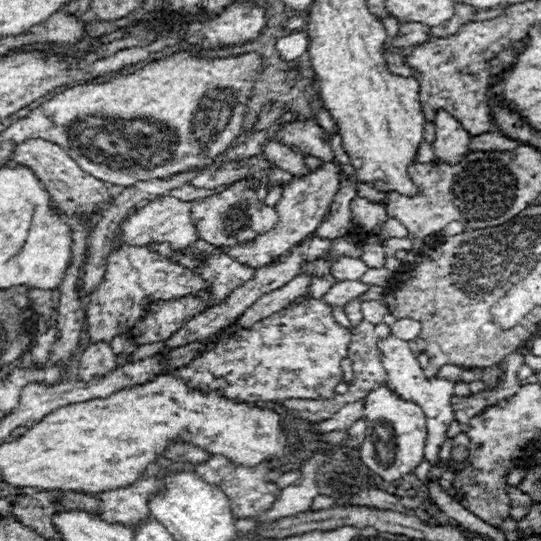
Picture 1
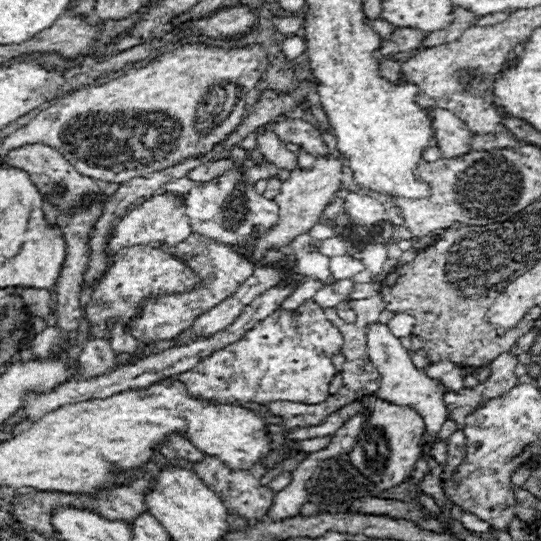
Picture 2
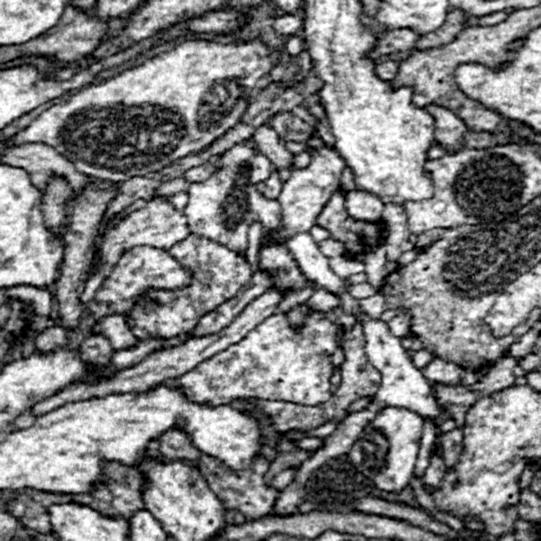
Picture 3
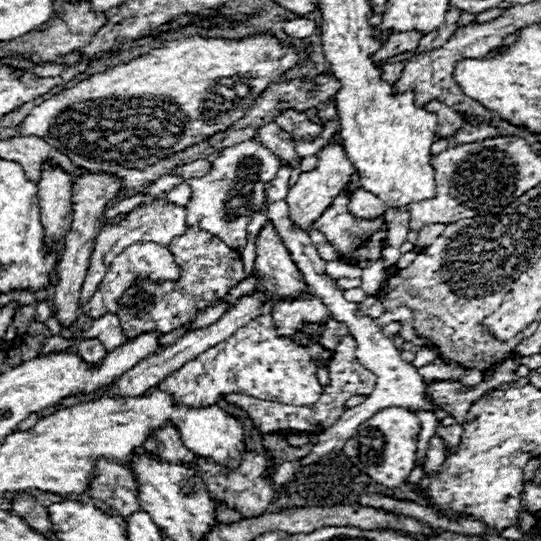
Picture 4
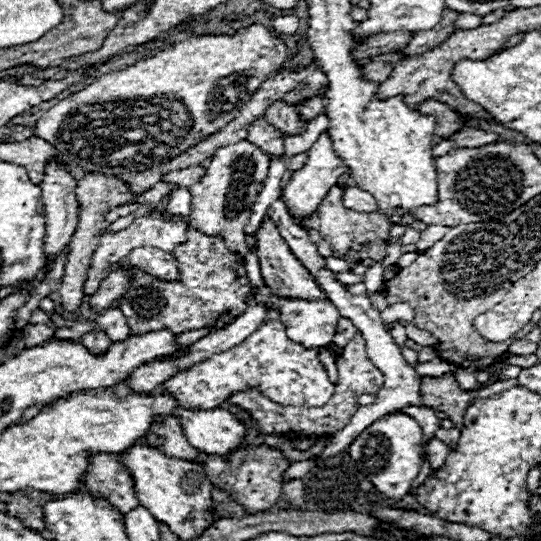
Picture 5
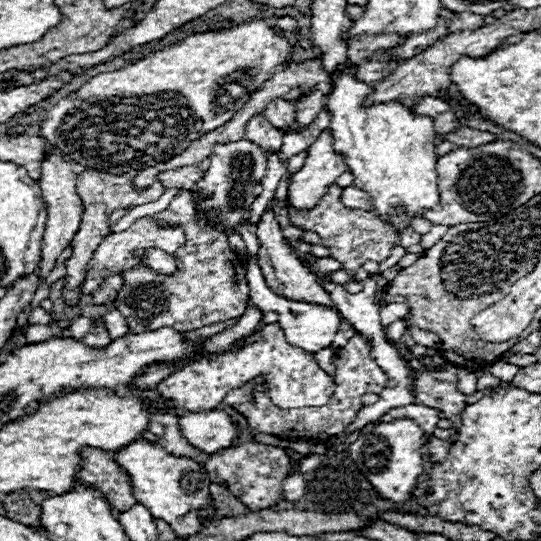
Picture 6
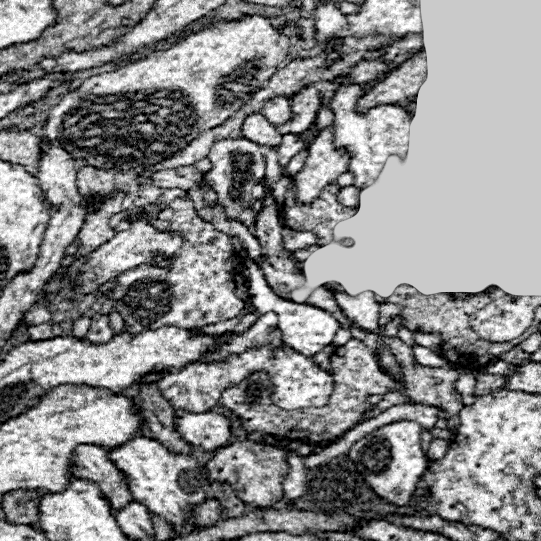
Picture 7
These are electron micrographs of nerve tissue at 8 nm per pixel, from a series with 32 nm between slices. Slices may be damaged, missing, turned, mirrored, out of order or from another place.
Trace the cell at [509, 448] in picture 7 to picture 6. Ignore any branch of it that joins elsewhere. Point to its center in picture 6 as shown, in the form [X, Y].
[485, 482]

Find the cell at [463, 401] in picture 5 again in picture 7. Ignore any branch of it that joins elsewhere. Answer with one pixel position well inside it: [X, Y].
[428, 386]

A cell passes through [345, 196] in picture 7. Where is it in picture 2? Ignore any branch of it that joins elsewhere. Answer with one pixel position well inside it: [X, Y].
[362, 210]

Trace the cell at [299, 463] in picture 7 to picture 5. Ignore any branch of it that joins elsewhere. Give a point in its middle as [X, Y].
[293, 490]

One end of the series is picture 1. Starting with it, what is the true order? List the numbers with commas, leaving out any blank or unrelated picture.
1, 2, 3, 4, 5, 6, 7

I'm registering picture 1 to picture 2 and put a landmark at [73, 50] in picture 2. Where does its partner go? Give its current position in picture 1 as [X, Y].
[70, 45]

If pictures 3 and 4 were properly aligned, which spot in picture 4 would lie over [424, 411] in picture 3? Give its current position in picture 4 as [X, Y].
[423, 409]

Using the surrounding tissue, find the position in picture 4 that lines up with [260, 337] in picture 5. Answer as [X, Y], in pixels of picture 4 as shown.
[247, 334]

